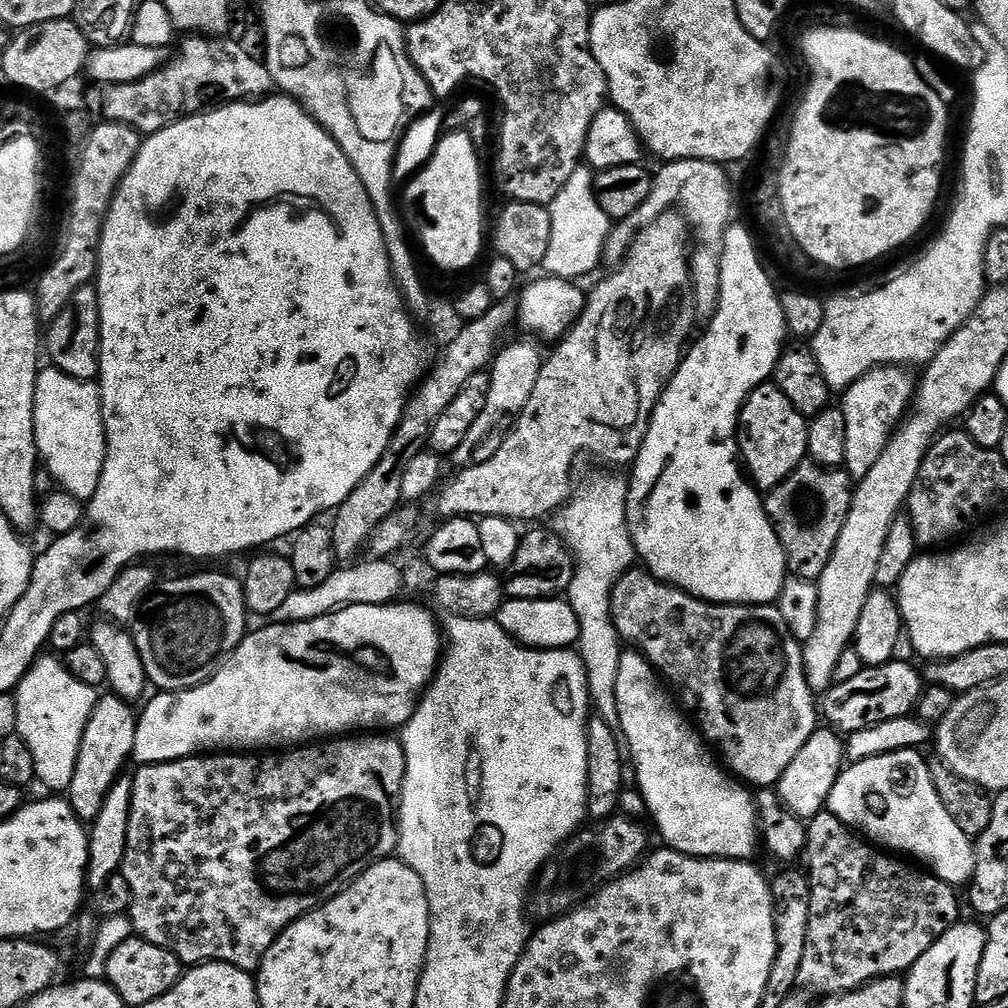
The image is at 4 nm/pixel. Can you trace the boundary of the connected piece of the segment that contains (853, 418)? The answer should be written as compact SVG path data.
M904 366L875 368L844 389L842 407L846 418L846 458L843 467L853 481L859 482L870 474L870 466L878 462L892 433L909 415L918 380L908 372L911 371Z

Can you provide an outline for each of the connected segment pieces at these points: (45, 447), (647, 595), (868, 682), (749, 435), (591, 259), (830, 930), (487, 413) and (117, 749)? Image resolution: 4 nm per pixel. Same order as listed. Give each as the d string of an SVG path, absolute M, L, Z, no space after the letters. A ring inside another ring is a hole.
M44 366L40 369L40 377L36 383L36 405L34 406L34 422L36 423L36 448L40 452L43 465L49 470L54 480L61 482L59 484L65 491L72 496L78 497L82 502L91 500L98 482L101 480L101 472L105 464L105 442L104 425L96 422L91 428L88 425L88 404L84 400L99 401L100 389L95 383L75 380L63 372L61 368L55 366Z
M633 566L628 569L626 574L622 574L622 578L618 578L612 591L612 621L621 641L625 645L634 646L635 651L642 653L661 677L671 685L674 692L674 687L676 687L675 695L678 697L679 703L694 717L705 741L715 749L719 759L723 761L727 771L733 777L739 778L748 786L756 784L757 789L779 785L786 766L790 766L790 762L794 762L798 750L802 750L802 746L806 746L806 742L816 733L818 727L818 721L816 721L816 716L818 720L818 700L812 687L806 682L804 649L801 641L793 638L792 631L786 626L779 607L771 604L711 604L708 600L699 600L696 596L691 596L689 592L683 592L681 588L673 588L671 584L665 584L664 581L653 576L643 567Z
M893 659L877 668L864 666L850 681L833 683L822 696L822 716L828 719L825 720L827 727L841 734L851 734L866 730L866 726L878 726L878 722L886 722L890 718L913 715L920 700L922 676L912 666L911 663Z
M775 383L759 384L749 394L740 412L738 432L738 448L746 468L748 463L751 483L757 489L777 488L808 456L808 420L790 406L790 398Z
M587 166L576 168L574 174L570 174L566 186L562 186L562 190L558 190L558 198L554 198L552 203L547 205L550 214L550 247L546 249L546 258L542 268L549 276L557 276L560 280L580 282L583 281L583 276L588 276L596 267L601 267L604 247L613 230L614 221L607 216L596 201L593 179L593 169Z
M830 811L819 812L813 820L807 821L807 825L806 875L810 922L806 926L806 952L802 954L802 970L798 970L801 989L817 992L820 998L840 996L843 992L853 992L883 976L907 973L914 962L918 962L918 958L922 958L922 954L926 954L926 950L930 950L930 946L934 946L934 942L938 942L938 938L942 938L942 934L946 934L946 930L953 928L961 919L960 900L956 897L957 889L953 885L873 846Z
M520 340L517 344L512 344L509 348L501 347L496 353L495 360L490 365L490 395L486 397L486 410L482 410L482 415L478 417L478 422L474 422L474 426L470 426L470 434L466 434L466 442L462 442L462 446L458 446L458 450L452 453L451 463L456 463L456 466L467 466L473 463L476 452L476 447L491 434L495 428L500 428L504 423L515 421L516 417L526 406L526 402L530 402L530 394L534 394L534 382L538 382L538 374L540 367L544 365L545 357L540 356L541 345L539 343L531 344L528 340Z
M101 695L97 699L86 726L79 733L80 753L76 759L74 778L66 789L66 799L82 822L91 822L98 818L98 810L102 810L102 802L106 802L110 786L120 779L125 771L124 763L132 760L134 750L137 709L132 709L135 707L121 696L107 695Z

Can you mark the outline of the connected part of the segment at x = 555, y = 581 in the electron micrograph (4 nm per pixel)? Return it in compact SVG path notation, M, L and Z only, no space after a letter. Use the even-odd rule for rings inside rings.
M544 526L533 527L536 528L533 532L525 531L521 535L514 562L503 569L504 591L513 600L551 600L563 597L576 573L576 562L564 539L551 527L540 527Z

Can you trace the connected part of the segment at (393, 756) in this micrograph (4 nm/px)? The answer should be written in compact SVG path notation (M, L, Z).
M356 734L351 738L328 738L323 742L312 742L307 746L296 746L291 750L272 750L267 754L197 754L187 756L184 760L171 760L165 764L145 764L137 767L132 776L132 805L130 806L130 830L126 834L126 854L124 855L124 866L122 875L126 882L130 882L132 891L132 907L130 909L130 919L133 933L139 939L150 942L154 946L162 946L170 950L180 960L181 965L195 966L197 964L207 964L215 962L218 964L232 964L243 972L255 973L260 966L260 960L270 950L284 929L289 928L293 922L305 916L308 912L320 907L328 900L334 899L343 888L348 887L356 877L362 875L372 864L379 860L387 860L397 851L400 839L398 827L398 801L400 791L404 785L404 775L406 774L406 758L404 757L404 745L399 739L391 740L388 734Z

